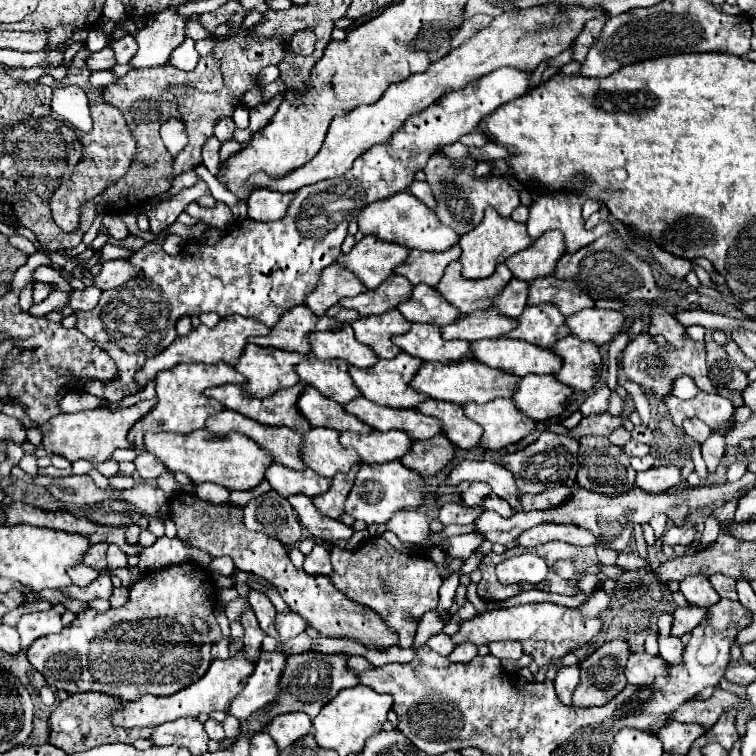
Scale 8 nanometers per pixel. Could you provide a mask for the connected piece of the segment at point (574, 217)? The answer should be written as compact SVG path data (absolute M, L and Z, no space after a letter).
M556 191L554 195L538 195L530 205L530 215L528 215L526 227L528 227L528 233L530 233L532 239L538 239L540 235L544 235L544 231L550 231L550 229L562 231L564 237L566 237L566 251L568 253L574 253L580 247L596 241L600 235L614 231L614 227L606 221L598 223L598 227L594 227L592 231L584 229L584 219L582 219L582 213L580 213L580 207L578 207L578 197L572 195L572 191Z

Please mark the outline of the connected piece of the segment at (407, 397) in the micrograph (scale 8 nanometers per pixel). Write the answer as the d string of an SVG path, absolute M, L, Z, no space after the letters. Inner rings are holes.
M400 353L394 359L380 359L376 365L368 367L368 369L358 369L358 367L350 367L350 375L356 383L356 387L364 393L366 399L378 403L378 405L386 405L386 407L398 407L398 409L414 409L418 403L430 399L428 395L420 395L418 391L412 391L410 381L412 375L416 375L416 371L422 367L422 361L408 355L408 353Z

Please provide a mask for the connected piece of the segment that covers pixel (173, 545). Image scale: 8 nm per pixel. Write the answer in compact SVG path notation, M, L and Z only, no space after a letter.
M160 537L152 547L142 549L140 555L140 563L138 569L142 573L160 569L160 567L170 567L176 563L186 563L192 557L192 549L186 541L182 539L168 539L168 537Z

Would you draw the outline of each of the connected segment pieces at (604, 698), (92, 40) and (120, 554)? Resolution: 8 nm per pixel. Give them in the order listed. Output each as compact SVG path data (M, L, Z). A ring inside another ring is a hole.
M614 639L596 649L588 659L584 659L580 663L580 685L572 695L574 707L594 707L594 705L598 707L612 701L628 685L624 677L624 667L630 655L632 655L630 643L626 639Z
M95 25L89 30L86 47L92 53L102 50L108 43L109 39L104 34L100 26Z
M110 545L108 547L108 563L112 569L116 567L128 567L128 555L124 551L120 551L120 547Z

